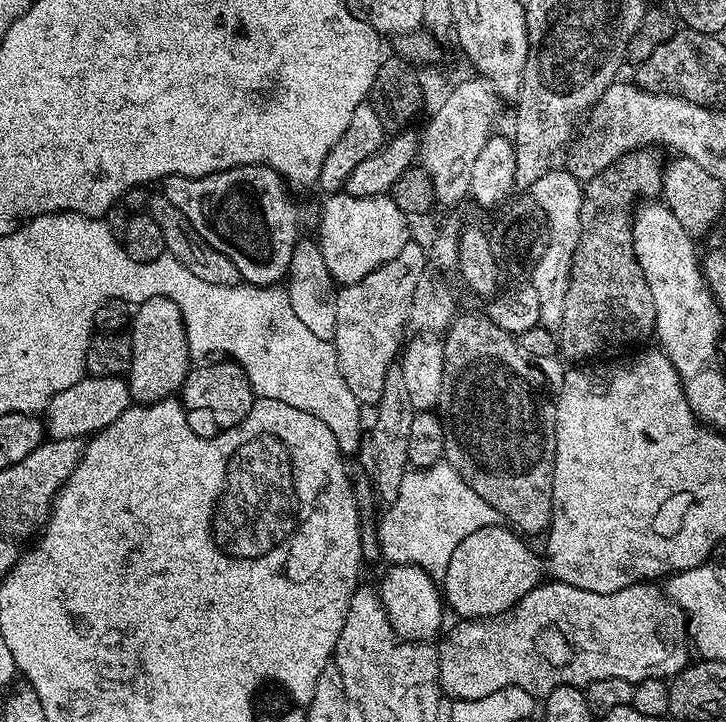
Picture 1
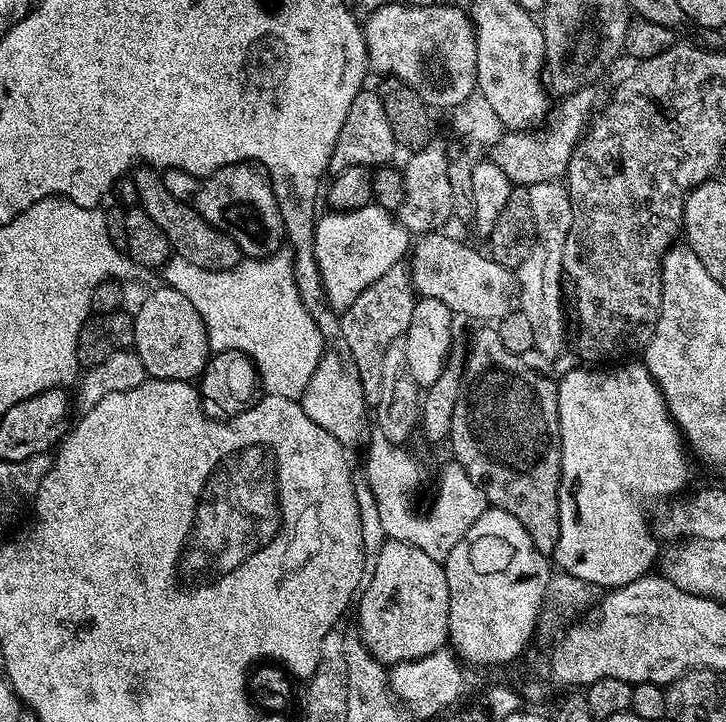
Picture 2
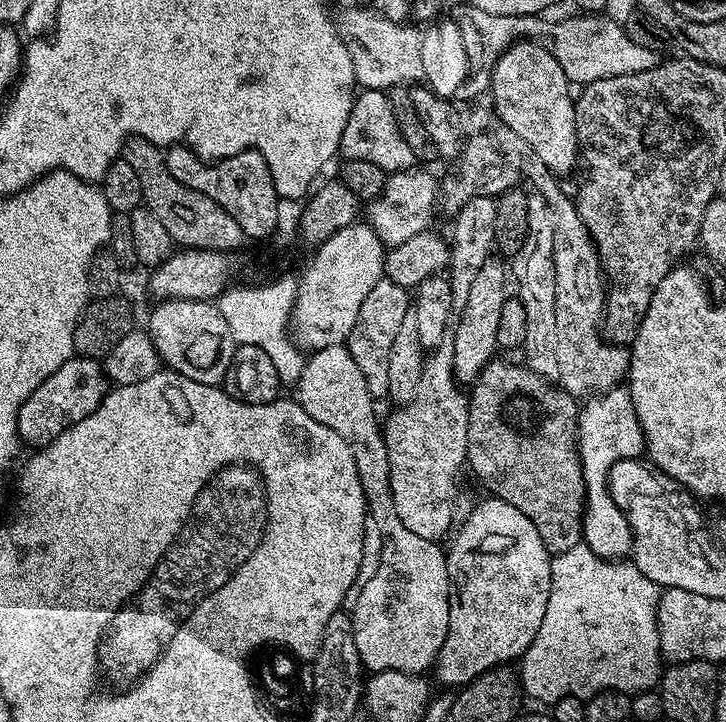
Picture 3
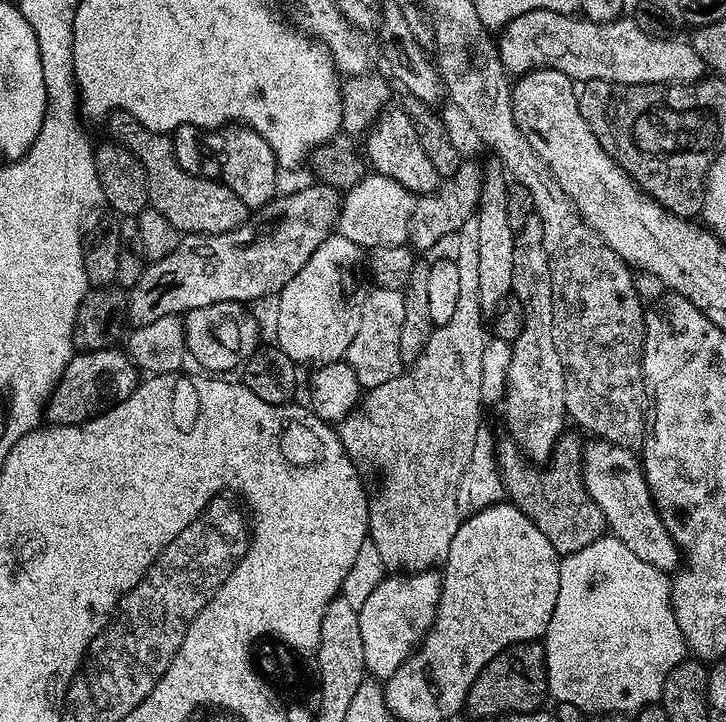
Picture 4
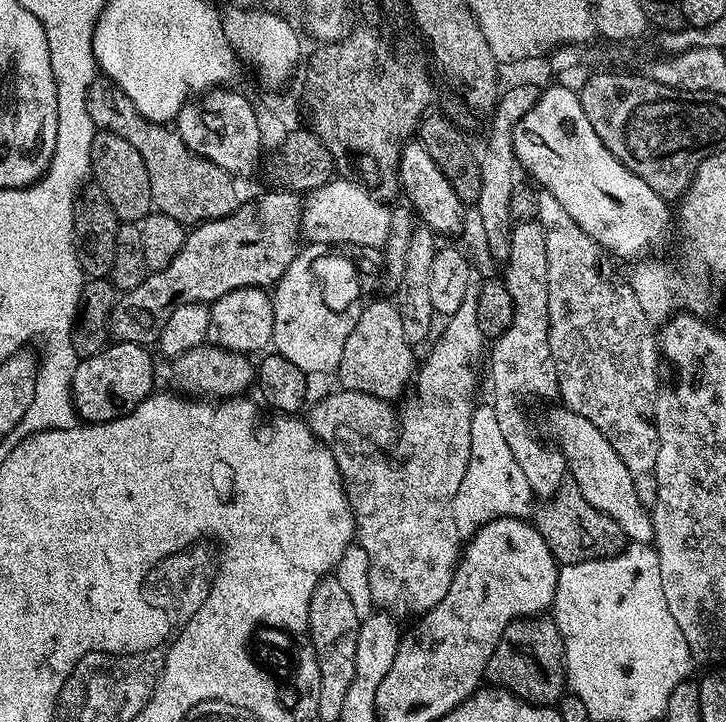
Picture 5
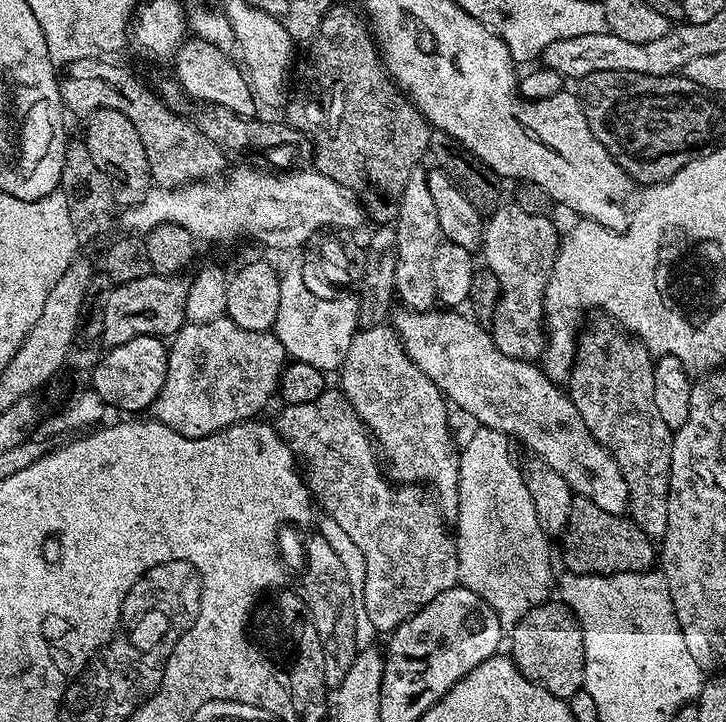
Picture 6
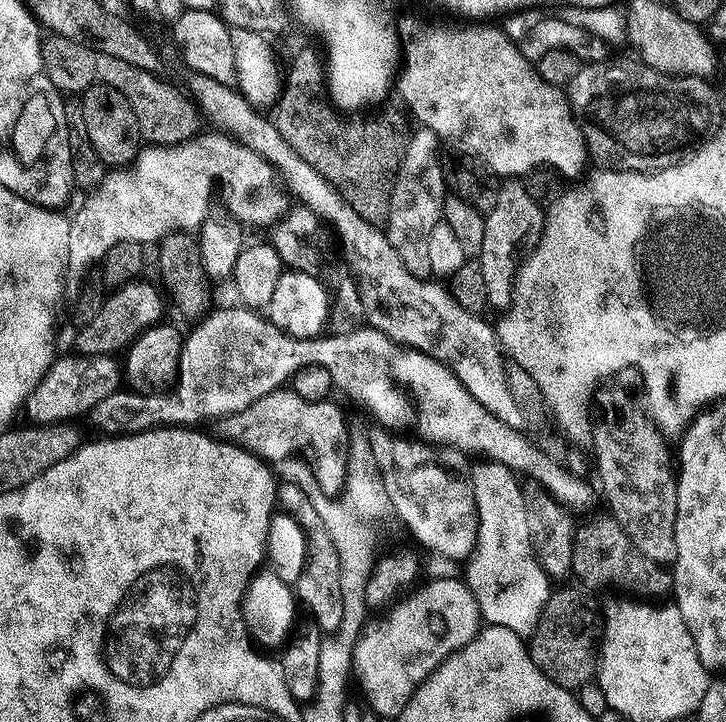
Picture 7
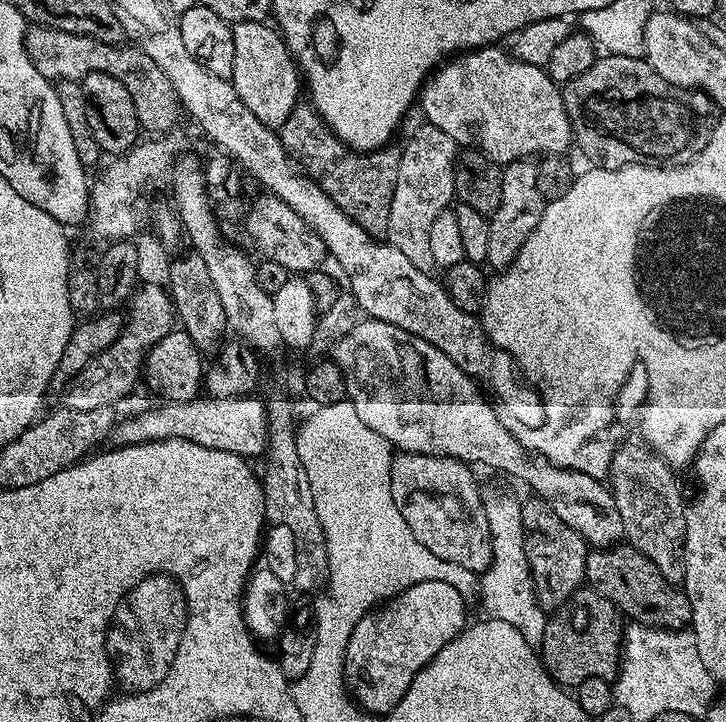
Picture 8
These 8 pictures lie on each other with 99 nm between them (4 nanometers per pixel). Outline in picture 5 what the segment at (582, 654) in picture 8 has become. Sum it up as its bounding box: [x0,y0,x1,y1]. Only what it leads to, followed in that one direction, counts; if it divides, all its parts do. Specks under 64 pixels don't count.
[486,618,566,705]

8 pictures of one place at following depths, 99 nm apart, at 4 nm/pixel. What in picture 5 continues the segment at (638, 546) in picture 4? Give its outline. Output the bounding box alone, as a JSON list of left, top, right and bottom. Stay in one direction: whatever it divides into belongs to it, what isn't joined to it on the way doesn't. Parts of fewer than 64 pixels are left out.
[548,406,652,544]

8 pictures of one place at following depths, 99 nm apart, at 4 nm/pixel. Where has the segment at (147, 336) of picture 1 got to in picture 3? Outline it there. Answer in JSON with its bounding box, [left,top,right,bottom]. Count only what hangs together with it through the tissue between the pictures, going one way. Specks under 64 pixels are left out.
[146,300,238,385]

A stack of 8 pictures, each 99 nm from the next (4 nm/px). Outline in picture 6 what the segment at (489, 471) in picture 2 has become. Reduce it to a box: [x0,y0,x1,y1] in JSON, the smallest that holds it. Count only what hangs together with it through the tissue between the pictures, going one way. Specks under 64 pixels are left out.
[562,498,653,576]

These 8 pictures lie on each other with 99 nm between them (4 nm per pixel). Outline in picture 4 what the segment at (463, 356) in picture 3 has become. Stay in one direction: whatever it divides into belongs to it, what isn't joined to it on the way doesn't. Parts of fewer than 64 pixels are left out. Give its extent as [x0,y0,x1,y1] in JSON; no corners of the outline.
[474,163,516,314]

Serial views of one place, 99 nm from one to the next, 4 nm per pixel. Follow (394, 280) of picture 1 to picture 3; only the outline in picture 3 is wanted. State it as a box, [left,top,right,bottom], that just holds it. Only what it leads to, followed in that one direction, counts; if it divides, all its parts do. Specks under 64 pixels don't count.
[346,278,409,398]

